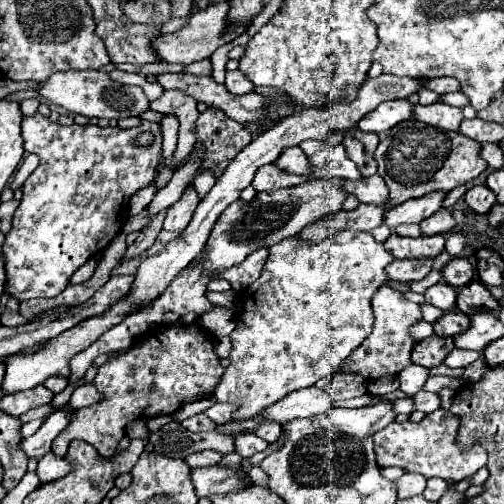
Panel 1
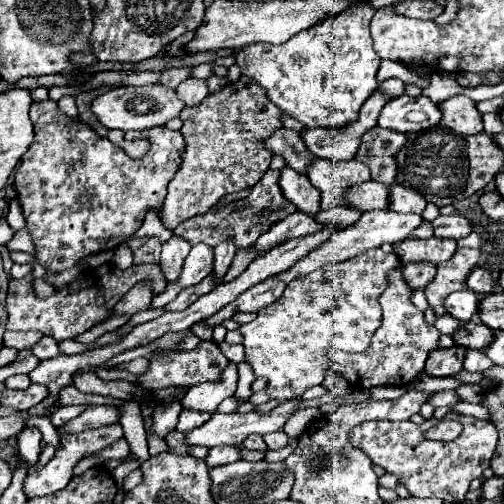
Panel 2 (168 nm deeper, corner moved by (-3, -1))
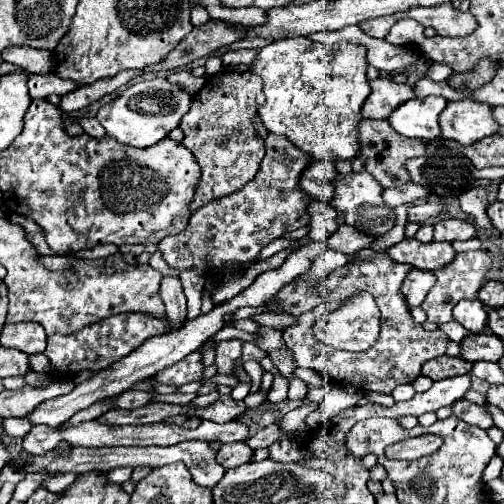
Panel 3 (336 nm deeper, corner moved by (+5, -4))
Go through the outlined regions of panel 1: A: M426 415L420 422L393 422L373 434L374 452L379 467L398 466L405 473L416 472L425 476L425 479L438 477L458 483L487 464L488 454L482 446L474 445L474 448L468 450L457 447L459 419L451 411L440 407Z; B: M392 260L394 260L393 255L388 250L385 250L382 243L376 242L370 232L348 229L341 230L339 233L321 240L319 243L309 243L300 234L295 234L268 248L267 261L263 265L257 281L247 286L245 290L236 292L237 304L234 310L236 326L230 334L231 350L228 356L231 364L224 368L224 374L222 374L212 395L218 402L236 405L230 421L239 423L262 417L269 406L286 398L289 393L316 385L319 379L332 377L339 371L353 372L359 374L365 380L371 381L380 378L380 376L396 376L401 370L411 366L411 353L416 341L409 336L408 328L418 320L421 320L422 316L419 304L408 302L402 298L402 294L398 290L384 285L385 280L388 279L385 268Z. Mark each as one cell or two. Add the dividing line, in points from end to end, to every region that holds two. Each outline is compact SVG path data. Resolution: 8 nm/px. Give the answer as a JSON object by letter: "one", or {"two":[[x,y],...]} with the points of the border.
{"A":"one","B":{"two":[[384,285],[381,285],[370,299],[373,312],[371,330],[342,362],[342,370]]}}

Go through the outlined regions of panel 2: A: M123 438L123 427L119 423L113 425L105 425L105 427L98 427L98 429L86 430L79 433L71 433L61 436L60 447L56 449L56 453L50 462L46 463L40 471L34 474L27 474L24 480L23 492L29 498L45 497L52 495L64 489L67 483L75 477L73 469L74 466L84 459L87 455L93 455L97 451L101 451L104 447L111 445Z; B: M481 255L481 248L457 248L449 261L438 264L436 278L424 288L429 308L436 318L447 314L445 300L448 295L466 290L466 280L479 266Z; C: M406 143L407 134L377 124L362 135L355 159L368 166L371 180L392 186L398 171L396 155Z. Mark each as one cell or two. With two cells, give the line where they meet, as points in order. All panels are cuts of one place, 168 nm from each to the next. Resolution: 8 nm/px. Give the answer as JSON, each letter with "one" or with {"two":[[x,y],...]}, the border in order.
{"A":"one","B":"one","C":"one"}

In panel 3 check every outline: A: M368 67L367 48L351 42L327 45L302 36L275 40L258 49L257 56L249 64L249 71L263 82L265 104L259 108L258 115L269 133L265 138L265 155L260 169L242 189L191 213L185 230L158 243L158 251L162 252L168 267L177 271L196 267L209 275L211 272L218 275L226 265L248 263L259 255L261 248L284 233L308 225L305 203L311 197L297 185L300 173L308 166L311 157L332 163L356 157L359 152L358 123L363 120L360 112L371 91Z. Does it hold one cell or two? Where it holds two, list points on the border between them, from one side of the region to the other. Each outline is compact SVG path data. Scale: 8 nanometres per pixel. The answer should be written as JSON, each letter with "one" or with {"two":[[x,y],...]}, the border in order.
{"A":{"two":[[269,133],[285,136],[294,145],[311,156]]}}

